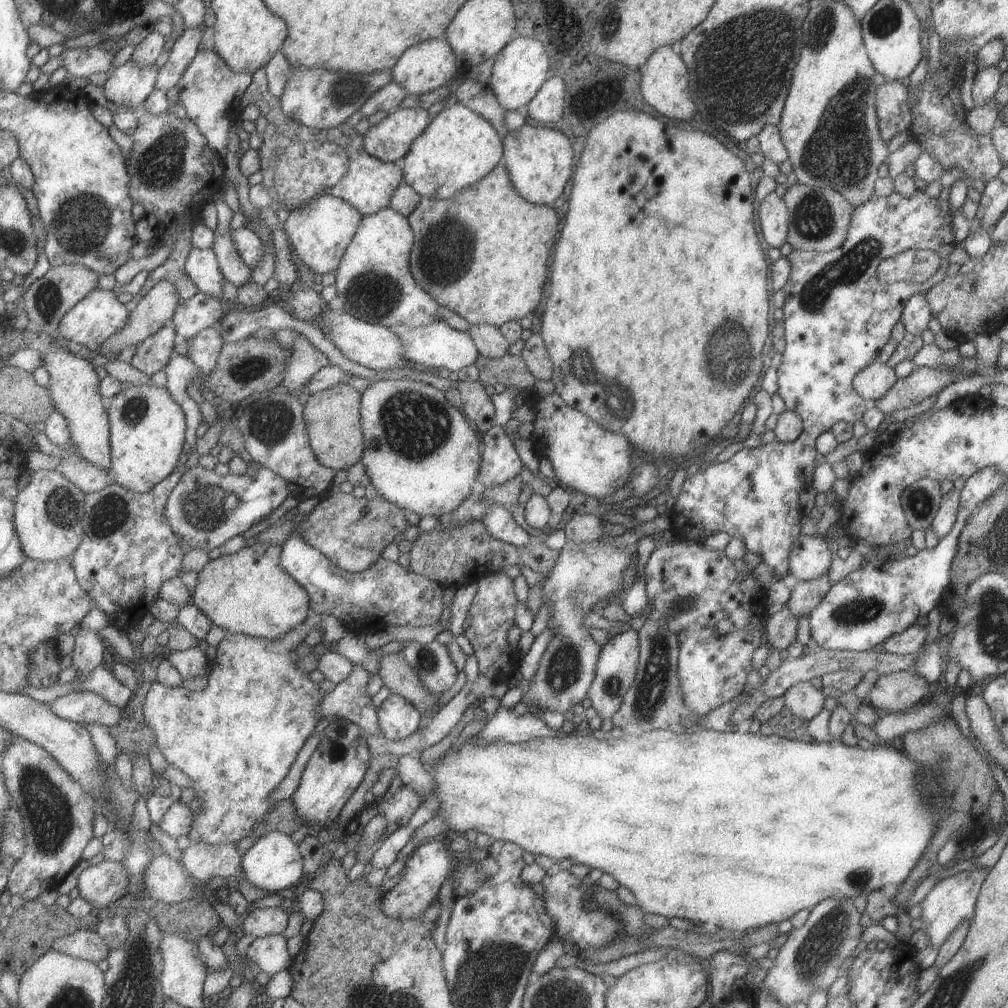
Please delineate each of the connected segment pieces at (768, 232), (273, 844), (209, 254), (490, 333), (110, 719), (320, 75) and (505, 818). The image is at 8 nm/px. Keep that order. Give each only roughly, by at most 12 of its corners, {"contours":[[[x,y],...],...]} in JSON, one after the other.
{"contours":[[[773,192],[757,205],[759,230],[773,249],[786,242],[788,212]],[[273,831],[245,852],[249,882],[291,889],[306,874],[292,835]],[[194,247],[186,271],[201,292],[225,301],[217,253]],[[469,325],[481,356],[498,359],[507,354],[510,343],[498,326]],[[91,691],[53,700],[57,716],[112,727],[120,708]],[[295,69],[287,116],[332,130],[362,109],[389,72]],[[471,737],[471,828],[742,931],[890,891],[937,820],[882,742]]]}

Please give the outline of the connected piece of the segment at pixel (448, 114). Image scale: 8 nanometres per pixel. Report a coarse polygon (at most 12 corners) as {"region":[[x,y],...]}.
{"region":[[453,102],[400,163],[420,197],[449,199],[502,160],[502,139]]}

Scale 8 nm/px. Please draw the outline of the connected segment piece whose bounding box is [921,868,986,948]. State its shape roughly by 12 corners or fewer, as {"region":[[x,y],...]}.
{"region":[[985,868],[937,881],[921,901],[921,928],[938,948],[971,918]]}

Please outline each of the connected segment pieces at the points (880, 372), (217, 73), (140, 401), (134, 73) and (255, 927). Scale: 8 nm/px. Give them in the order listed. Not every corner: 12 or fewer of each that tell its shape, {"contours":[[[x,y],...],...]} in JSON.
{"contours":[[[876,359],[852,378],[860,397],[872,403],[897,380]],[[199,51],[177,86],[187,118],[224,158],[230,112],[253,73]],[[167,388],[123,389],[108,413],[116,482],[141,494],[188,450]],[[132,58],[104,86],[113,107],[143,108],[157,88],[155,65]],[[281,907],[251,909],[239,934],[282,935],[289,912]]]}

